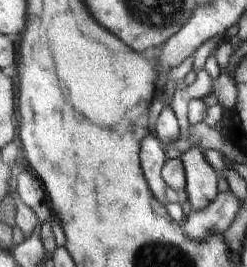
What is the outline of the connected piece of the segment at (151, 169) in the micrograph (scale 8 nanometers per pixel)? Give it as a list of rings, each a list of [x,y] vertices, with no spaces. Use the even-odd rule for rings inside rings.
[[[148,136],[142,141],[145,148],[141,148],[141,160],[145,160],[145,180],[149,180],[149,188],[153,188],[153,196],[167,206],[166,184],[161,176],[161,169],[167,160],[160,140],[155,136]]]

